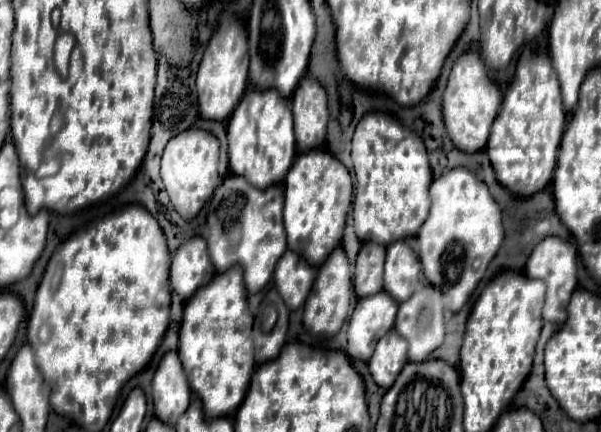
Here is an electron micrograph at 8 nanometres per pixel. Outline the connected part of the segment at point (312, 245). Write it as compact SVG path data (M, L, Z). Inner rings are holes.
M327 149L297 155L285 175L285 231L289 247L301 253L307 263L319 267L339 245L351 207L353 185L347 167Z

